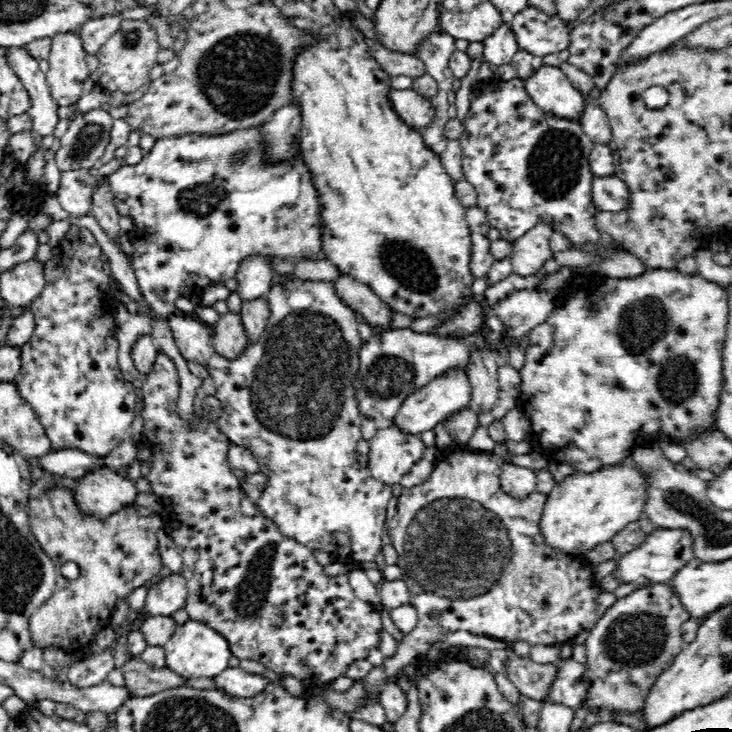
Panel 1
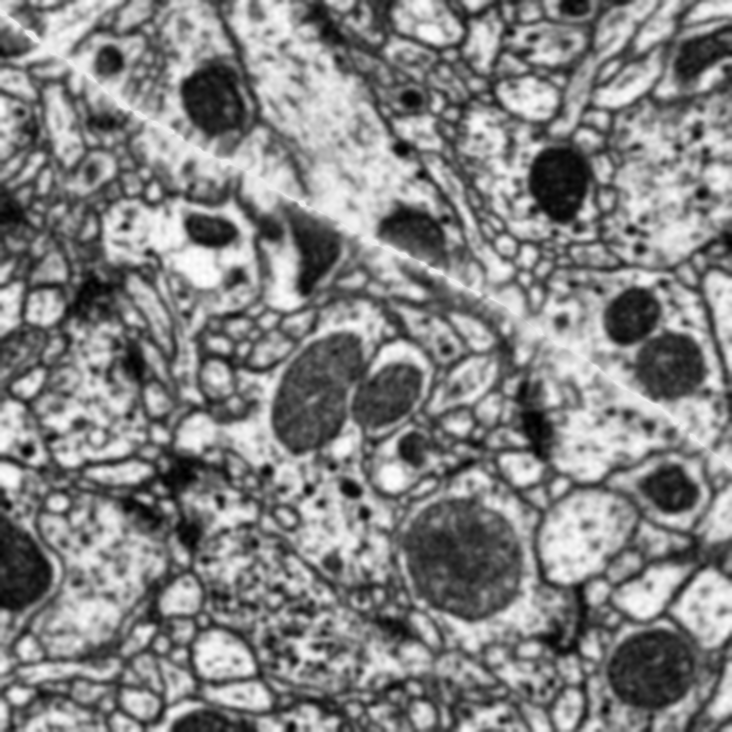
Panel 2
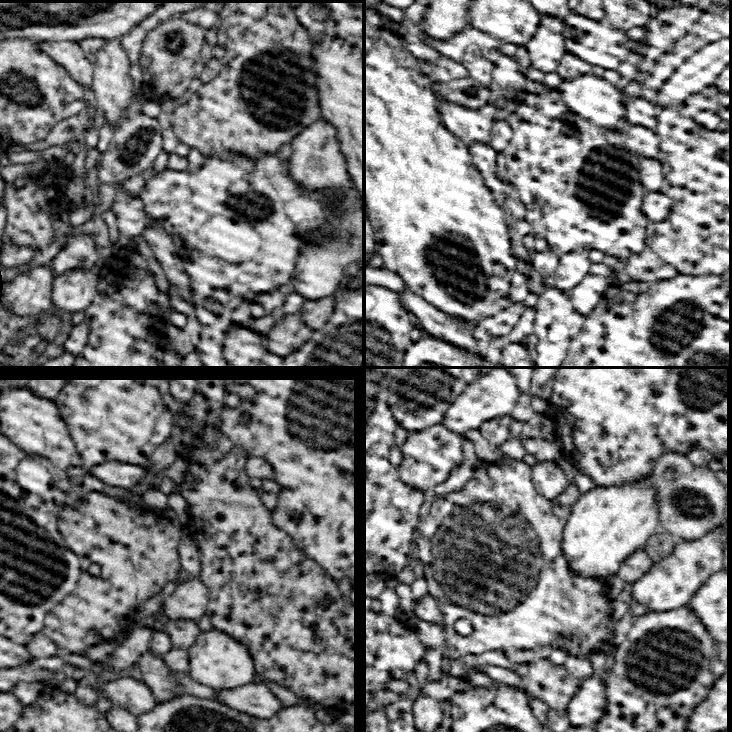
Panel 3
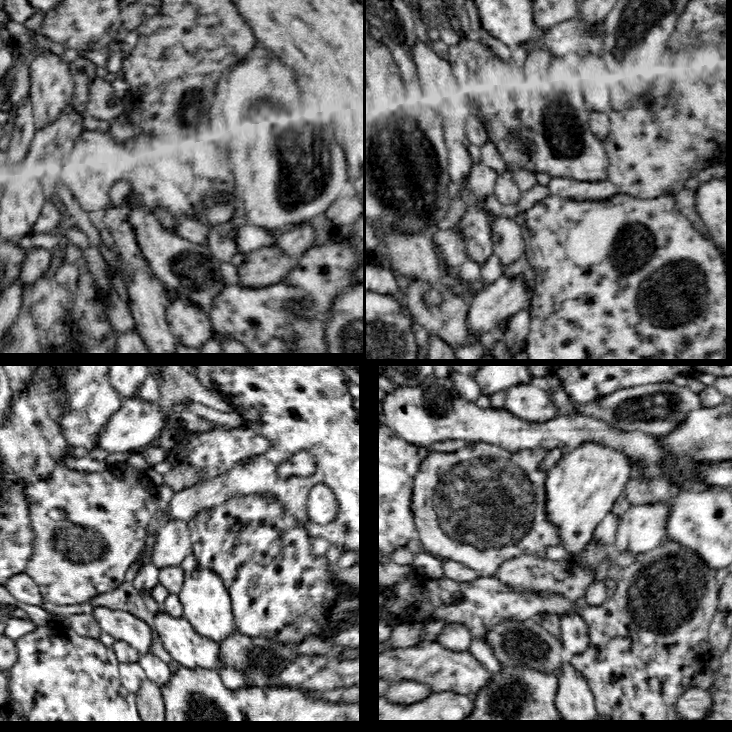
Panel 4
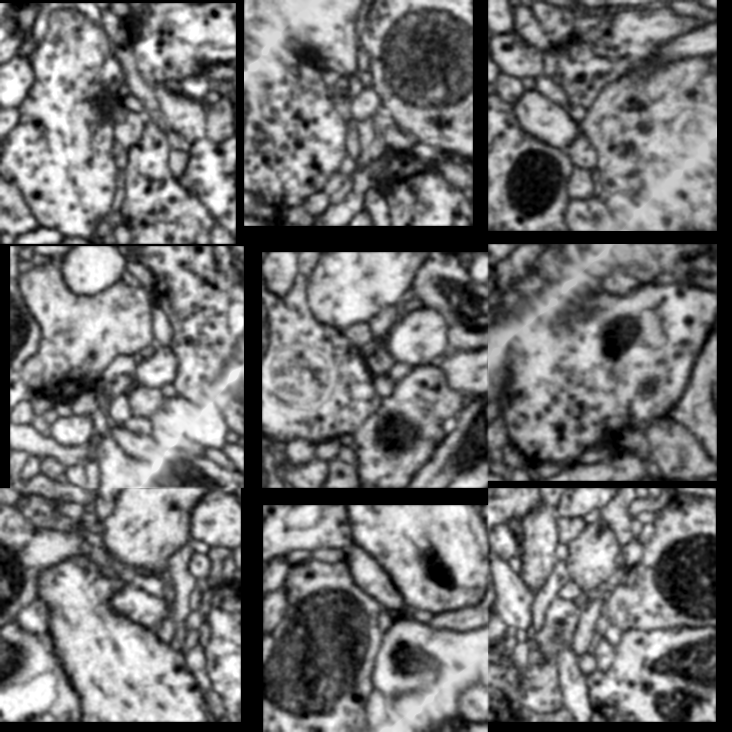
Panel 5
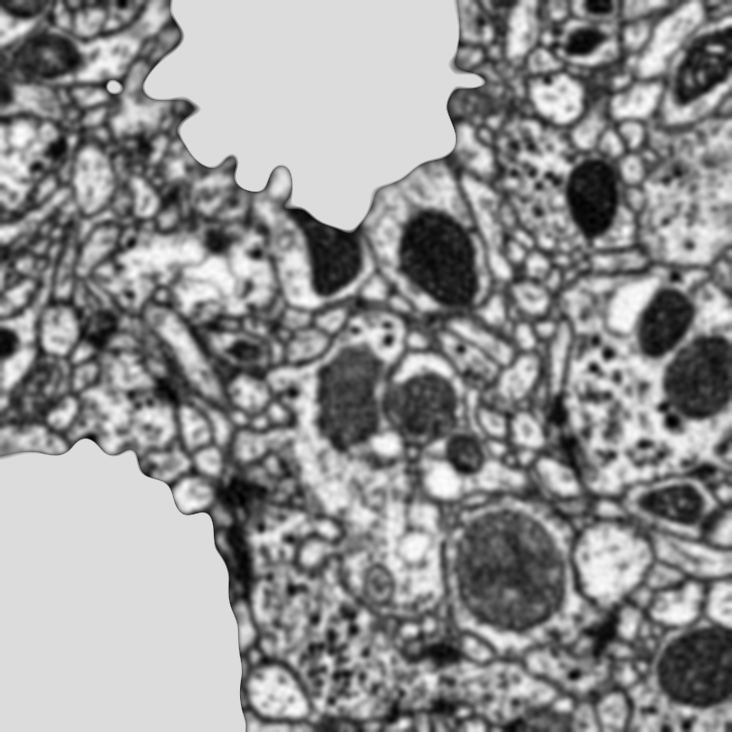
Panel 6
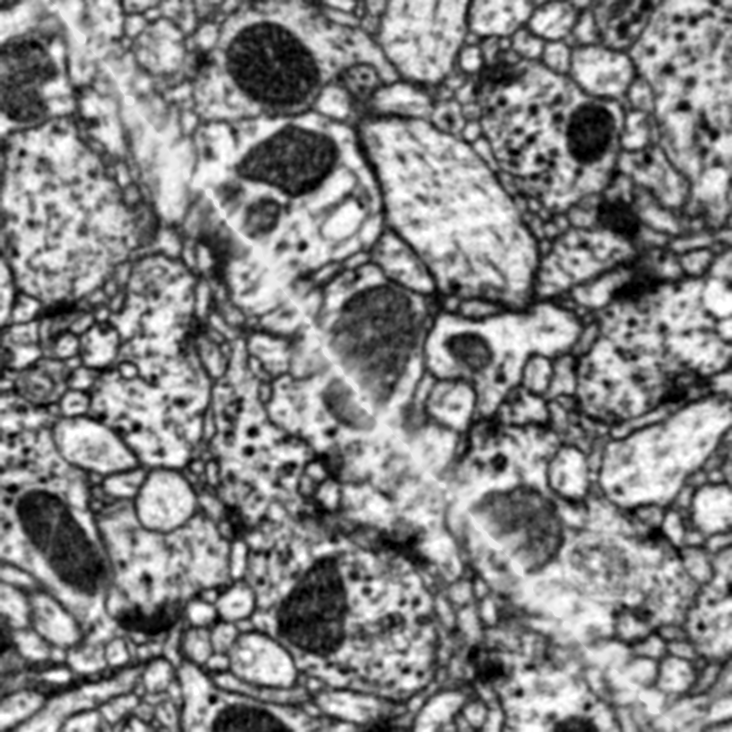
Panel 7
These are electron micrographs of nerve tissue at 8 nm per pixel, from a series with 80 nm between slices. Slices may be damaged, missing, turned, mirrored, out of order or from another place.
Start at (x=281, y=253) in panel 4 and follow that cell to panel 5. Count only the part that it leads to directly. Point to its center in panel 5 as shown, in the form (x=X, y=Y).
(x=220, y=121)

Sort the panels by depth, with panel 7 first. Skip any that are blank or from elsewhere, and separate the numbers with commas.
7, 5, 1, 3, 2, 6, 4

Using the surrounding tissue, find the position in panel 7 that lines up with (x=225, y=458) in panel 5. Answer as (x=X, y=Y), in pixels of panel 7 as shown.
(x=299, y=698)

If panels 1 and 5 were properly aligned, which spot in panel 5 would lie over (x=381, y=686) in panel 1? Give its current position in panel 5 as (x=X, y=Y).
(x=354, y=204)

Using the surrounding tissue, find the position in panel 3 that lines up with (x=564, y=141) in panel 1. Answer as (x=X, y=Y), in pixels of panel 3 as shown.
(x=610, y=156)

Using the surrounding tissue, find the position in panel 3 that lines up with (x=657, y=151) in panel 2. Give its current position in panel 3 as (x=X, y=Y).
(x=708, y=156)

